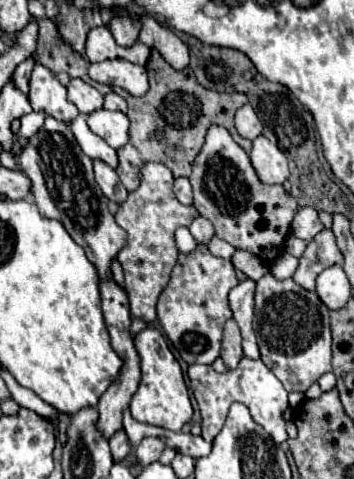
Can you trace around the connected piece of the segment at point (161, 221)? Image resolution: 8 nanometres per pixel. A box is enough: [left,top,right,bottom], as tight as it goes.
[116,162,196,322]

